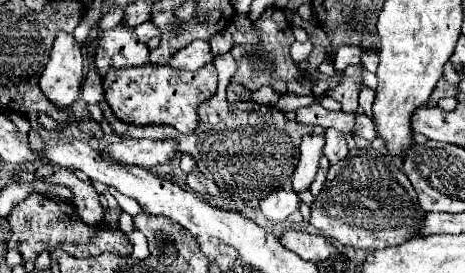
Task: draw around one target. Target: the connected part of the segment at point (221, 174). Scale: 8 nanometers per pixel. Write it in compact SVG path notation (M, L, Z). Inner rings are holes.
M231 53L217 57L215 61L218 74L218 87L215 97L209 97L201 107L201 127L193 135L181 135L177 129L167 125L157 127L135 127L121 123L115 119L111 107L101 101L99 107L113 127L117 137L147 137L147 139L177 139L179 151L189 153L195 161L199 171L211 179L223 193L243 201L247 205L257 205L269 193L279 189L289 189L291 175L299 163L299 145L303 135L309 133L309 127L299 125L295 121L287 121L281 111L269 105L261 105L255 101L247 103L229 103L226 99L226 86L237 70L235 59Z

